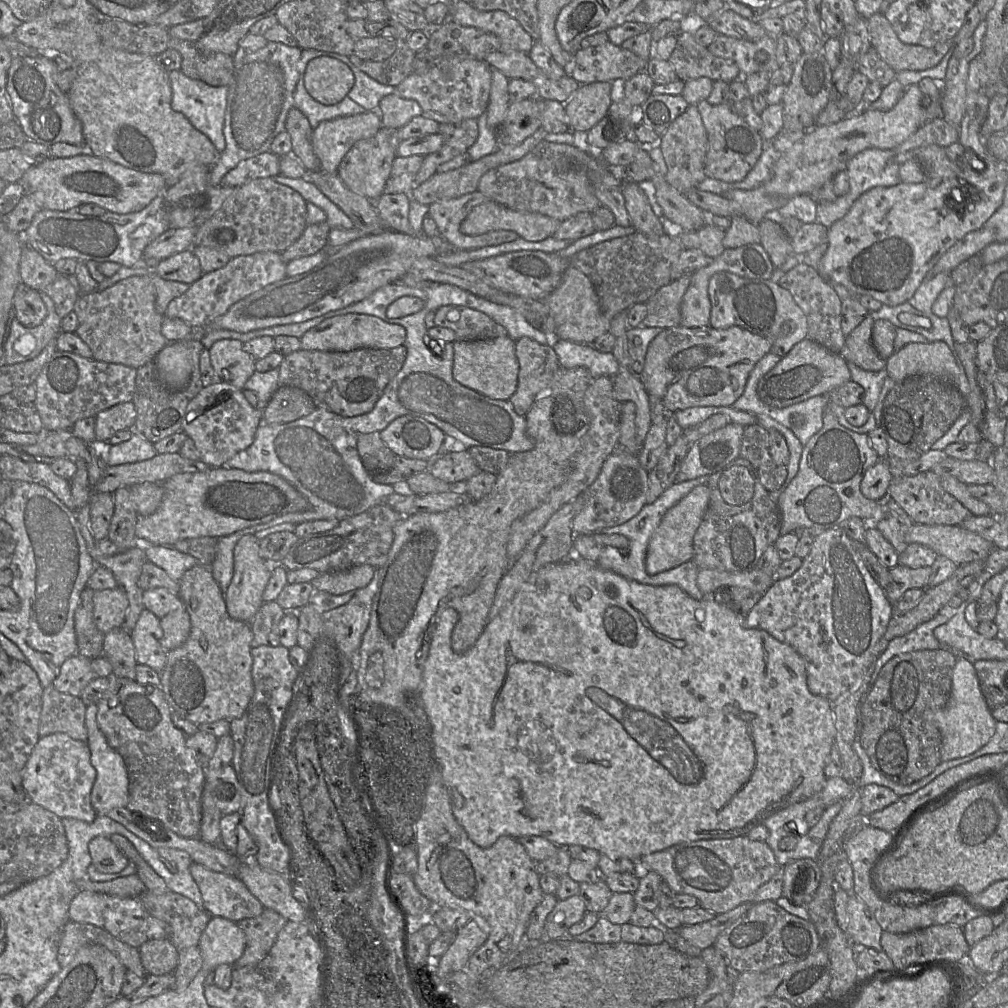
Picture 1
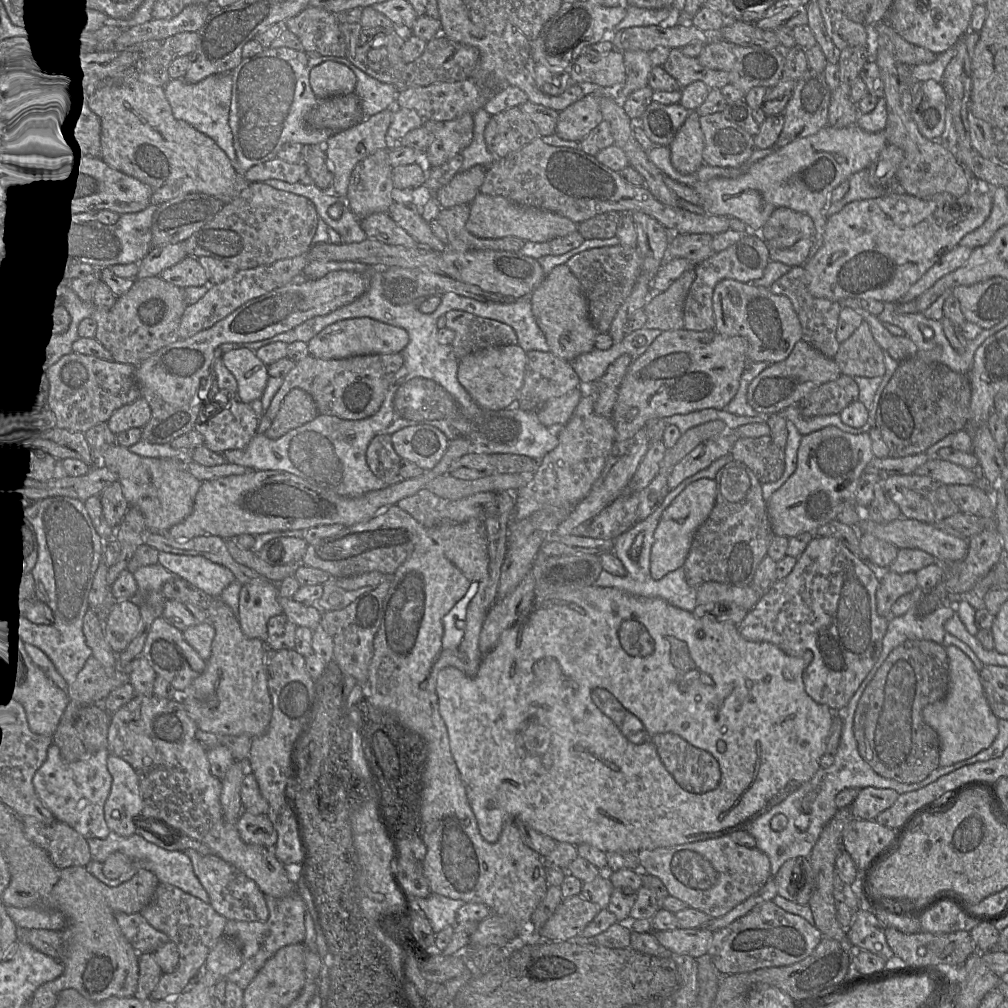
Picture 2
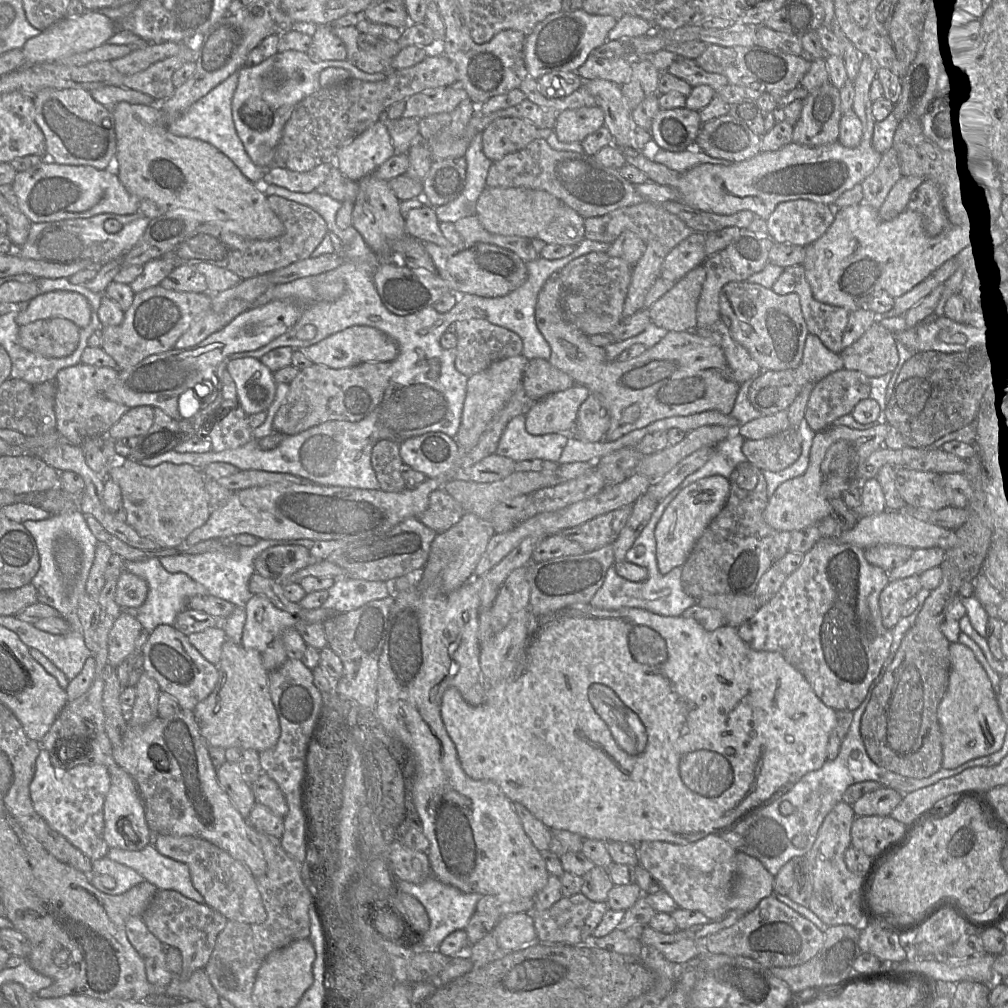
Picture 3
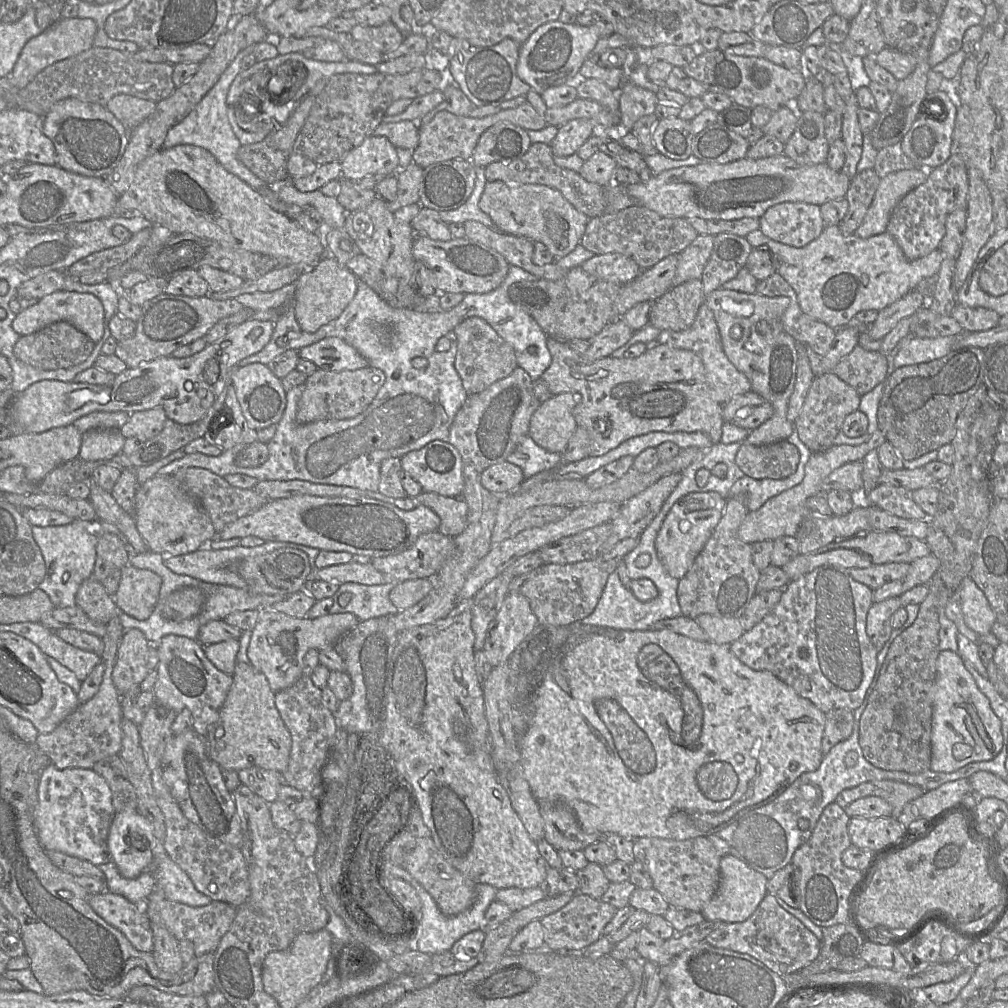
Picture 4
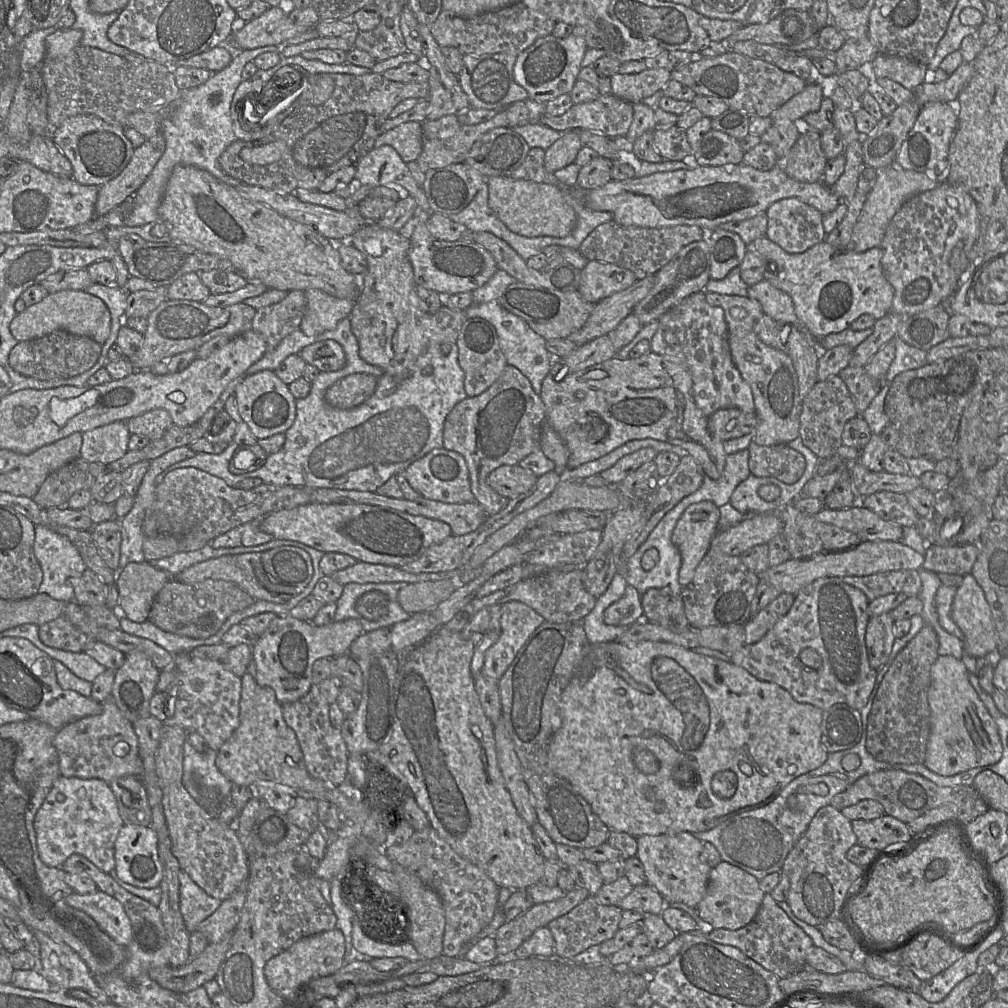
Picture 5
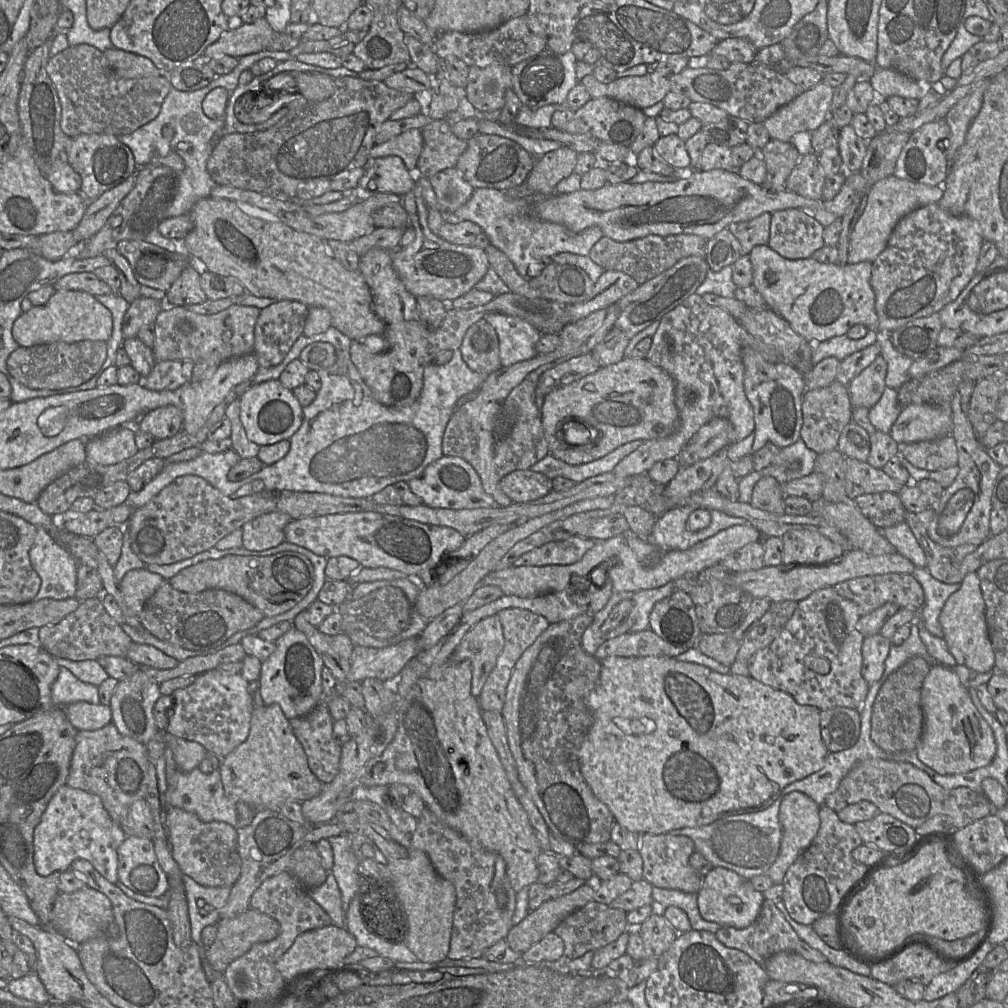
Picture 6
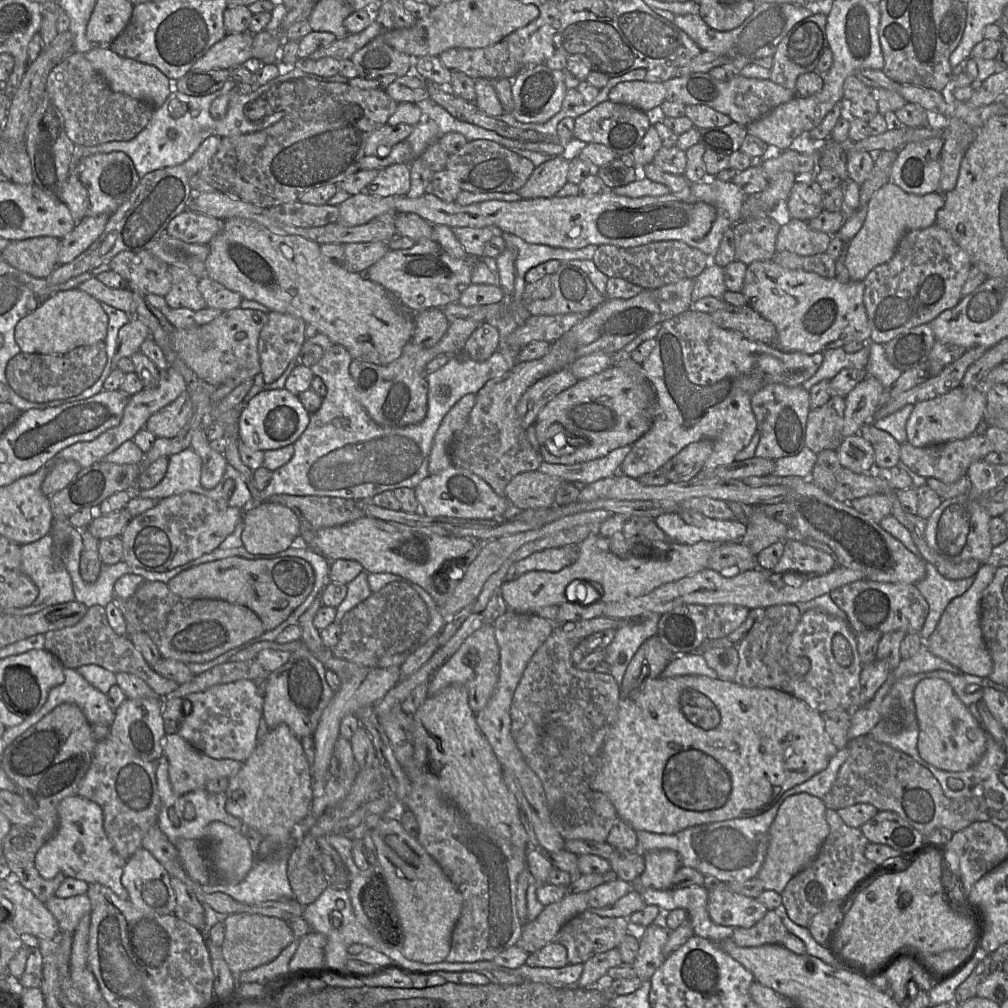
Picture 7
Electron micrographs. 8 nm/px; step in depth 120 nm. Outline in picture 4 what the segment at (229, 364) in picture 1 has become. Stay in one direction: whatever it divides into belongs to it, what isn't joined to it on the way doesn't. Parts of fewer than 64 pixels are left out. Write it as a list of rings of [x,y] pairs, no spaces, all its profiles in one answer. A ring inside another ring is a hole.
[[[252,363],[237,369],[231,377],[242,413],[248,425],[255,429],[263,429],[277,425],[286,408],[286,391],[281,380],[276,377],[267,365]]]

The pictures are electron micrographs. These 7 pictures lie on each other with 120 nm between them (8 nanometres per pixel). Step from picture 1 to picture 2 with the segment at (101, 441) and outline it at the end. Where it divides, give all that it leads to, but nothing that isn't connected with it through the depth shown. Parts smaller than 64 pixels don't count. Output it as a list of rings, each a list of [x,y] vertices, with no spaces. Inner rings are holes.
[[[139,397],[133,403],[114,411],[106,424],[109,430],[117,436],[132,428],[142,429],[150,418],[151,409],[149,405],[142,397]]]

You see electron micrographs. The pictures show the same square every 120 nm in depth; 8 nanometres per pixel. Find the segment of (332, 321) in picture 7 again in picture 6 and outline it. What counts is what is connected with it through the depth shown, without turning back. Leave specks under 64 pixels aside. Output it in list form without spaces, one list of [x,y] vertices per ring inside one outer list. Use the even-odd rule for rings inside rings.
[[[207,197],[199,200],[189,213],[194,227],[180,240],[183,251],[200,259],[208,271],[231,276],[239,280],[245,291],[256,297],[272,298],[276,301],[294,300],[308,307],[322,307],[331,314],[331,326],[350,340],[365,341],[369,336],[383,336],[386,325],[373,309],[371,291],[359,271],[346,269],[329,252],[323,239],[299,232],[280,221],[269,221],[246,212],[241,203]]]

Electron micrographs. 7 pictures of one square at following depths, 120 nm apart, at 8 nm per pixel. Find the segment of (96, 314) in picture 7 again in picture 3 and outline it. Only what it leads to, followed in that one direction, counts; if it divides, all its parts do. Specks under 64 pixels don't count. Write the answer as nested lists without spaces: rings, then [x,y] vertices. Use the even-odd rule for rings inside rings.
[[[48,292],[33,298],[27,310],[18,314],[16,323],[21,327],[37,320],[57,317],[68,319],[79,328],[85,328],[91,321],[91,307],[88,300],[78,293]]]

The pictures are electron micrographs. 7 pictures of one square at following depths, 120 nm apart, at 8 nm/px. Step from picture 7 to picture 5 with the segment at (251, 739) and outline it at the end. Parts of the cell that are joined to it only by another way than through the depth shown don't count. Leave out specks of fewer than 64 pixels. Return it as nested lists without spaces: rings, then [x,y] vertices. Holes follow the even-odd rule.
[[[182,652],[173,657],[176,676],[165,691],[170,716],[162,723],[197,732],[208,747],[217,752],[240,723],[241,678],[225,669],[220,661],[195,658],[189,654]]]

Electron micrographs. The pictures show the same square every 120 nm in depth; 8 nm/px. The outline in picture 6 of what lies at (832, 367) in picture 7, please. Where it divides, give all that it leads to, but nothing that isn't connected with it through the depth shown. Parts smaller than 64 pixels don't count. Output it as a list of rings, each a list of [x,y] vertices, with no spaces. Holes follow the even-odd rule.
[[[868,330],[865,337],[853,340],[847,334],[830,338],[826,341],[815,343],[813,346],[812,364],[816,365],[828,357],[835,357],[840,362],[849,355],[858,352],[876,342],[879,342],[879,332]]]

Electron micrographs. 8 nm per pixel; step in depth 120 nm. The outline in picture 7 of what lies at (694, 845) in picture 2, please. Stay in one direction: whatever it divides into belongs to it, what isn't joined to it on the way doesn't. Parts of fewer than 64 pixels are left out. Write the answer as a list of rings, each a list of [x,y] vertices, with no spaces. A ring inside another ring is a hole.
[[[668,849],[652,850],[643,853],[645,868],[633,884],[639,889],[670,889],[677,870],[682,866],[679,855]]]

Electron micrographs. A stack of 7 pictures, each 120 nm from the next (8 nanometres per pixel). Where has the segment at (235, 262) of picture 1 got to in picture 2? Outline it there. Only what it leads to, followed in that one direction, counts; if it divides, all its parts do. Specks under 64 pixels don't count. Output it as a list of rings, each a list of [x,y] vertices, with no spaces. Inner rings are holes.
[[[257,266],[251,269],[238,270],[232,278],[219,284],[210,285],[209,290],[201,299],[186,307],[178,328],[179,339],[187,339],[212,327],[244,303],[280,287],[270,276],[267,267]]]

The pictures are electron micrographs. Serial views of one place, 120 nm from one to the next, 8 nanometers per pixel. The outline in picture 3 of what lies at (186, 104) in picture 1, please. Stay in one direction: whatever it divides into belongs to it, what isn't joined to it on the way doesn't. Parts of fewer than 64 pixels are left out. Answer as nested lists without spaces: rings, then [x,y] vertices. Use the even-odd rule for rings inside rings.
[[[238,71],[214,87],[200,98],[179,118],[168,125],[168,131],[176,136],[205,141],[223,153],[241,173],[252,183],[263,180],[266,168],[255,165],[245,152],[234,127],[231,113],[231,100],[238,81]]]

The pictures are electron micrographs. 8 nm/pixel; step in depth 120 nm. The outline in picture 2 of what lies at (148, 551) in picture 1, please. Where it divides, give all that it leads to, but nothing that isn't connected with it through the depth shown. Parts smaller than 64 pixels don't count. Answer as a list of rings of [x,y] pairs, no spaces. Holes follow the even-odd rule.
[[[159,552],[158,563],[212,597],[220,597],[223,590],[236,580],[231,570],[203,556]]]

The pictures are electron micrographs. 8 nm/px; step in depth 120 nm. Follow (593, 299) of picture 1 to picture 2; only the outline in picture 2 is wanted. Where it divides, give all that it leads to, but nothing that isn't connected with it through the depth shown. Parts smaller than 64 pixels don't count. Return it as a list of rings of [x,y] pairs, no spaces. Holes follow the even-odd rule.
[[[566,264],[555,266],[530,294],[531,309],[542,330],[549,351],[571,362],[581,354],[592,351],[598,331],[589,318],[588,301],[579,280]]]

